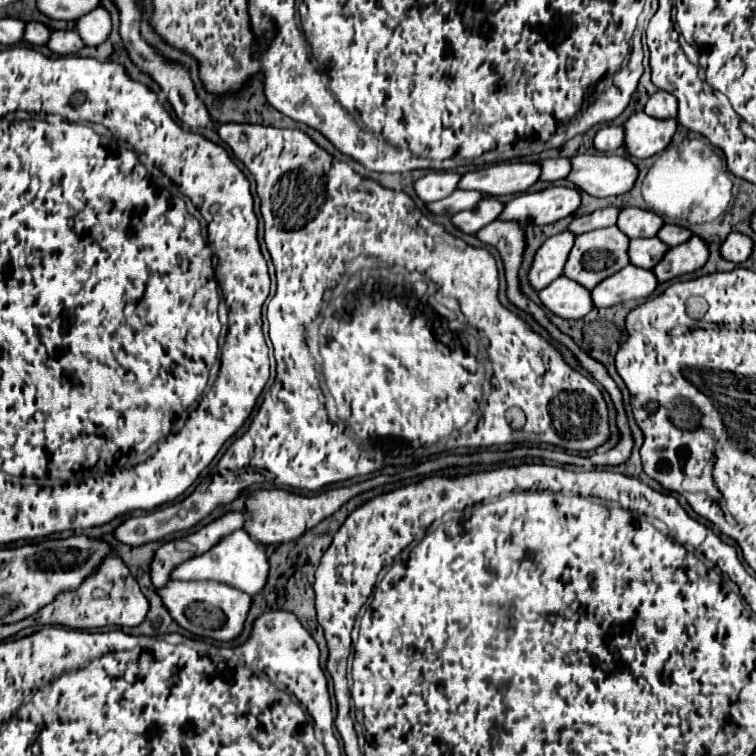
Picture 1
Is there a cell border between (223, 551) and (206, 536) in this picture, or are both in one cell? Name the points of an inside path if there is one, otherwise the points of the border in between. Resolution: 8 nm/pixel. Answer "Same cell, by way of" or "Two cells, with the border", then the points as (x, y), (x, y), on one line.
Two cells, with the border (170, 577), (171, 571), (183, 561), (209, 551), (209, 549), (216, 545), (218, 540), (226, 537), (234, 530), (244, 528)

